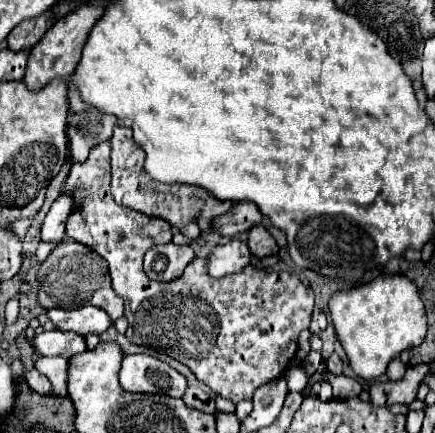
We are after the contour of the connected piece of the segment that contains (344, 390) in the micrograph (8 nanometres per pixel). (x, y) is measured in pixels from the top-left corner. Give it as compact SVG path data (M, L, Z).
M325 371L325 375L327 375L327 381L333 385L335 399L359 397L359 393L363 391L363 387L357 379L351 379L351 377L345 377L345 375L331 375L329 371Z

